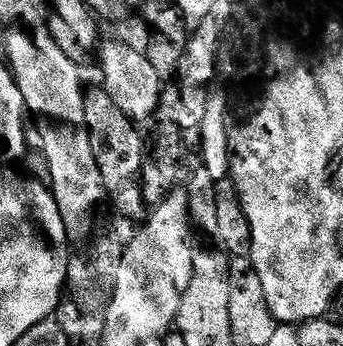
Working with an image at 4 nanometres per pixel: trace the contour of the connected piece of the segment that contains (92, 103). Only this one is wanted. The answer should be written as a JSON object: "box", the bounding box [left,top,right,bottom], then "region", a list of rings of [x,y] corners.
{"box":[83,87,149,221],"region":[[[88,87],[83,97],[85,102],[85,122],[89,130],[89,142],[93,142],[93,158],[97,158],[97,170],[101,170],[101,182],[106,199],[127,220],[142,221],[148,215],[149,207],[142,194],[142,140],[140,129],[136,121],[130,120],[127,115],[113,102],[113,98],[102,87]]]}

